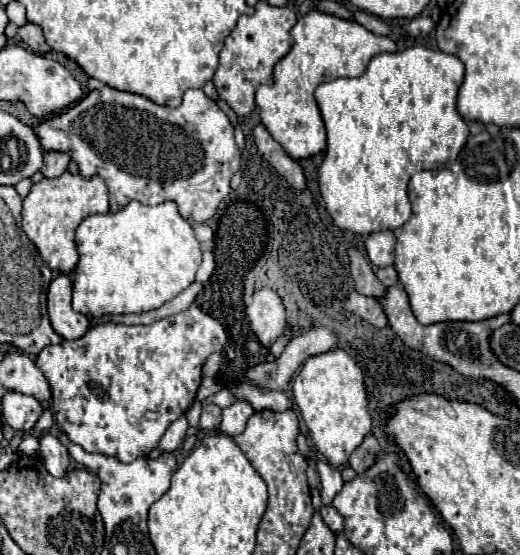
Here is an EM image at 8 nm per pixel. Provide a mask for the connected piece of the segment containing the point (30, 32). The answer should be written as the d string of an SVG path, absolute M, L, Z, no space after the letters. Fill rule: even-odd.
M26 23L24 27L18 29L18 37L34 51L34 53L40 53L40 55L46 55L50 51L44 35L42 35L42 29L34 23Z

